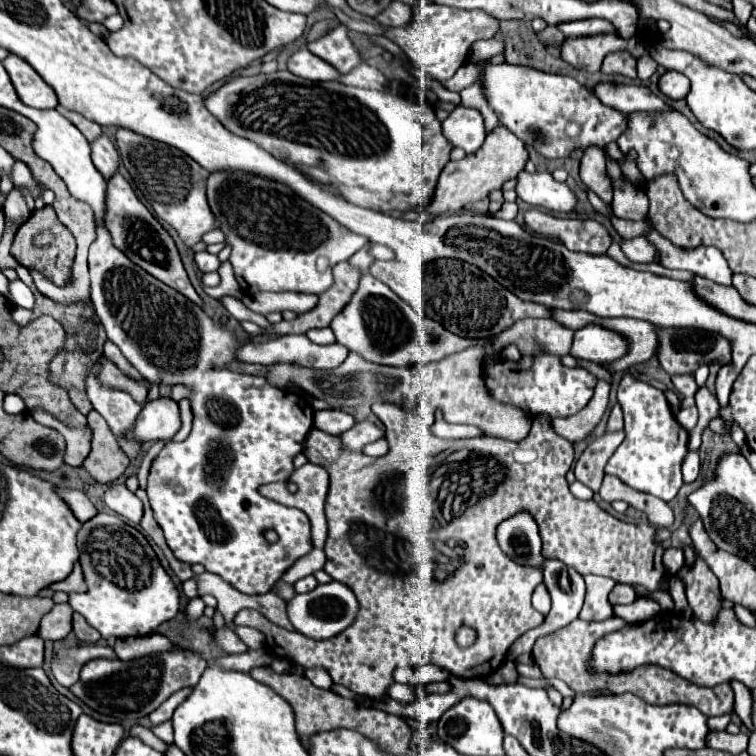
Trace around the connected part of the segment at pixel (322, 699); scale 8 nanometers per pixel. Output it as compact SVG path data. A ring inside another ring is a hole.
M253 668L249 674L257 682L273 688L283 700L287 700L291 704L291 708L295 712L297 732L301 734L301 738L305 738L305 736L309 736L313 732L319 732L319 730L353 728L353 730L359 730L361 734L367 734L369 738L377 740L377 742L387 742L387 744L381 744L381 748L383 750L389 748L391 754L405 752L411 746L413 730L403 718L397 718L395 714L387 714L387 712L375 710L375 708L363 708L355 700L341 698L333 690L321 690L321 688L313 686L311 680L305 678L305 676L289 676L289 672L287 674L277 674L271 668Z

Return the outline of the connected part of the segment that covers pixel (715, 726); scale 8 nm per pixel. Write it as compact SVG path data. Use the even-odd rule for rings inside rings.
M727 713L722 716L708 718L708 726L711 731L724 731L730 722L732 713Z

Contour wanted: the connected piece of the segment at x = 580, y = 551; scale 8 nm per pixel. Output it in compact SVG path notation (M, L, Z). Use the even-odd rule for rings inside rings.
M373 404L371 408L385 424L389 442L385 456L371 458L347 452L337 438L317 428L309 432L303 448L311 464L323 466L329 472L329 494L325 500L329 526L325 572L355 592L361 610L347 630L329 640L303 640L301 634L269 622L257 610L237 612L235 624L261 630L275 656L287 658L303 668L321 666L333 682L373 700L387 696L397 666L435 664L459 678L469 678L473 670L497 670L509 650L509 642L517 640L529 628L539 626L545 618L531 606L531 594L543 582L537 568L513 562L501 552L495 538L495 526L519 510L529 510L535 516L543 540L543 558L560 560L583 574L603 574L615 580L619 578L623 584L643 584L649 592L657 590L663 578L663 546L653 542L655 528L651 524L621 522L601 510L595 500L579 500L571 494L565 474L573 462L573 446L553 432L551 418L535 418L531 432L519 442L495 436L441 440L431 434L429 404L413 412L419 430L413 430L413 420L399 406ZM445 450L457 450L465 460L477 462L477 470L451 472L461 474L461 478L451 478L457 486L471 486L471 482L475 486L473 494L463 492L463 514L439 524L435 516L431 520L431 504L437 504L443 484L439 482L439 474L429 474L429 462L437 454L445 454ZM417 522L439 526L439 538L435 538L435 550L439 554L435 558L431 556L431 544L417 540L421 538Z

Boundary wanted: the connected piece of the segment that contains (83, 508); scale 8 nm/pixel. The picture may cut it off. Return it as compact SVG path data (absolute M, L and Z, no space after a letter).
M57 488L57 492L61 494L61 498L69 504L69 508L73 510L73 514L77 516L79 522L87 522L89 518L93 518L97 514L95 506L89 502L89 498L81 492L81 490L67 490L67 488Z

